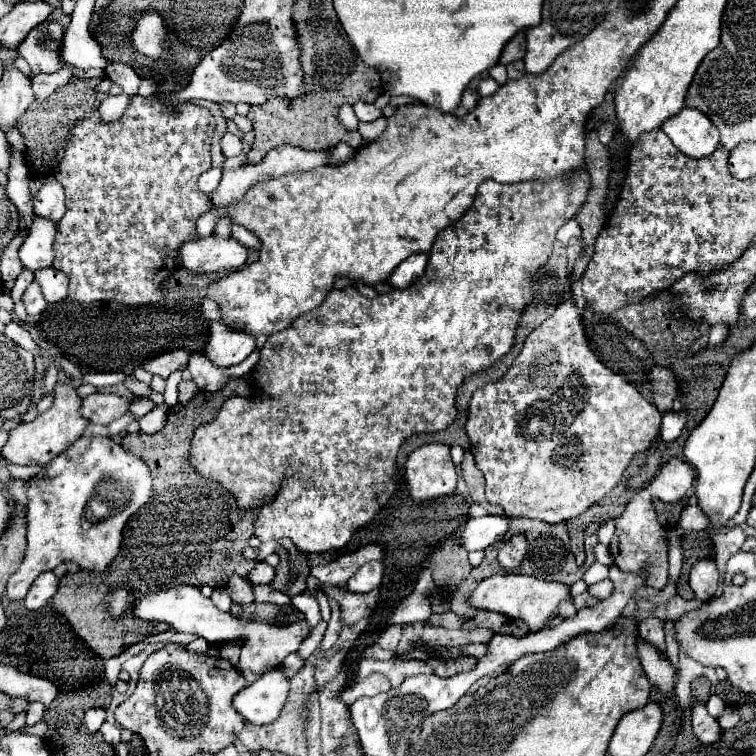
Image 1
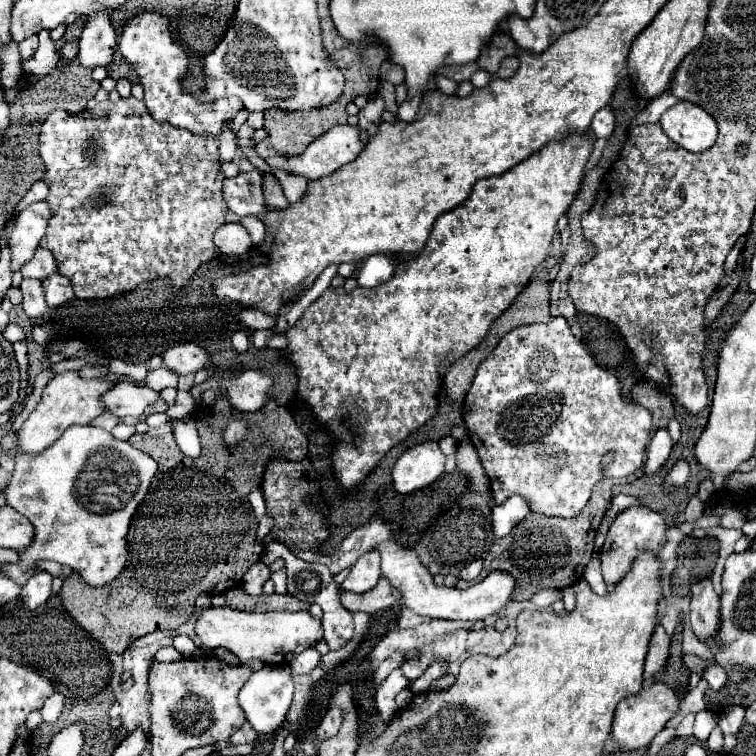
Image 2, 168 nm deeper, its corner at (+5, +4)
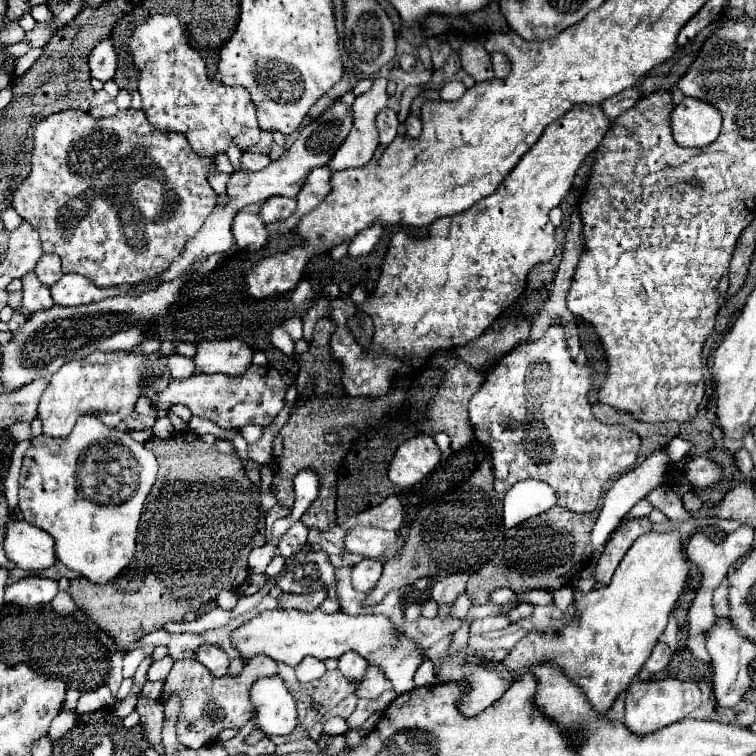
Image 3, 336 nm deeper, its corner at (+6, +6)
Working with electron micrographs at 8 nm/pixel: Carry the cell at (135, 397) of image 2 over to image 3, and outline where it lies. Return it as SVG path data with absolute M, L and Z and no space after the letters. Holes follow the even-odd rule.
M251 365L245 373L237 377L225 377L223 373L217 373L217 375L199 373L187 379L173 379L165 387L165 391L159 391L151 397L151 407L159 413L173 407L175 403L183 403L191 409L193 415L207 417L223 429L241 429L249 423L265 427L283 409L285 391L287 391L285 381L275 367Z

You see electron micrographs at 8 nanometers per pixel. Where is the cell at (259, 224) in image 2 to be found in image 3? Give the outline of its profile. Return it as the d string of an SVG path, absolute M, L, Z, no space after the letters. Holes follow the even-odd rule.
M269 197L263 205L261 205L261 219L265 223L275 223L281 219L287 219L289 215L293 215L297 209L297 201L289 199L289 197Z

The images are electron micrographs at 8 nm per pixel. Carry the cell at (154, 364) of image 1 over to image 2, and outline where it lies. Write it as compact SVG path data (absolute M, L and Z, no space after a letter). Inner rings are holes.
M184 343L184 345L172 347L164 353L162 365L178 375L186 375L186 373L196 373L198 369L210 365L210 357L208 357L206 349L202 349L194 343Z

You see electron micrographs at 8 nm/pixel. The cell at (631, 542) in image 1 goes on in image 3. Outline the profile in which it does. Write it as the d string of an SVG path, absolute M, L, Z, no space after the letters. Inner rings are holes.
M631 517L615 529L615 533L607 541L607 545L597 561L597 583L599 585L607 585L611 581L617 565L621 563L623 555L629 551L633 541L639 535L649 533L651 529L653 529L653 525L647 517Z

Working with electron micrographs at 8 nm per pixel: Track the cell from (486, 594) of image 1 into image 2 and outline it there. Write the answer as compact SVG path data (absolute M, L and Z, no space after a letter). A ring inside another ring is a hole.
M394 539L382 541L374 547L380 553L382 559L382 575L402 593L402 601L408 609L412 609L418 615L426 615L430 619L450 619L450 621L478 621L486 619L488 615L498 613L500 607L504 607L508 601L512 601L514 591L514 577L502 571L492 571L486 579L480 583L468 587L468 589L448 589L438 587L432 581L432 575L418 563L418 555L412 549L400 547Z

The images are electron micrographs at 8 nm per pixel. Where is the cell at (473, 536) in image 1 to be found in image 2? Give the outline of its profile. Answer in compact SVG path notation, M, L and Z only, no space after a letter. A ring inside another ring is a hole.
M512 495L504 503L494 505L492 509L492 527L496 537L504 537L516 527L528 513L530 513L530 503L522 495Z

